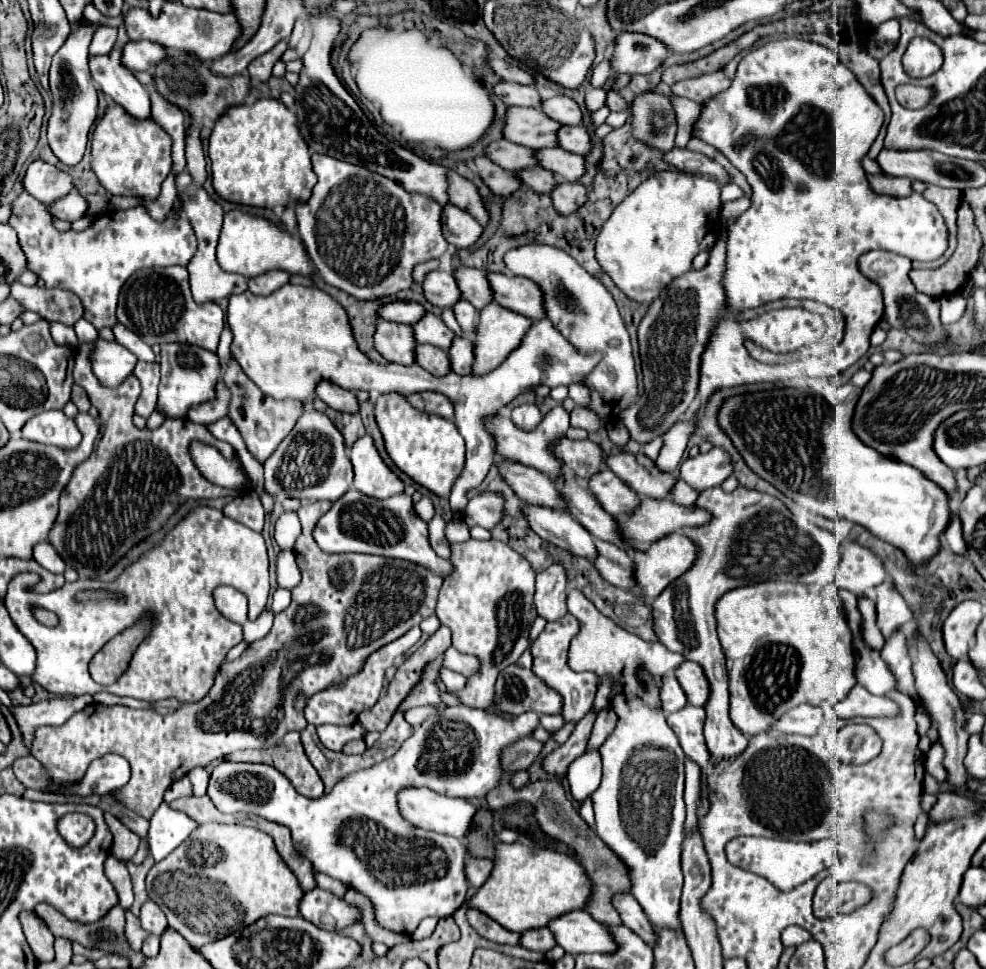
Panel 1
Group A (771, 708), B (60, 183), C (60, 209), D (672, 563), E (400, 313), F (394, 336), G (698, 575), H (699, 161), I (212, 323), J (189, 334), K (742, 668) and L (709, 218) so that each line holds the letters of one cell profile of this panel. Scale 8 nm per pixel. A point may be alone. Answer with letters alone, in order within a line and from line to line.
A K
B
C
D
E
F
G
H
I J
L

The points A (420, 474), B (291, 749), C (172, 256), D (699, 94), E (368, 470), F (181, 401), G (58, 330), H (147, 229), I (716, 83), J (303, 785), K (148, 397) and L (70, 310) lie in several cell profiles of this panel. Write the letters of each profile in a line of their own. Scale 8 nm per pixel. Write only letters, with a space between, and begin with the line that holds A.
A
B J
C H
D I
E
F
G
K
L

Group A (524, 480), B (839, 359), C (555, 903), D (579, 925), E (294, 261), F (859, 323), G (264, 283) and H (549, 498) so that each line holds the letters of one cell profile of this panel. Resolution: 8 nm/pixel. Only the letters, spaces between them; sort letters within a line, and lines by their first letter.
A H
B F
C
D
E
G

